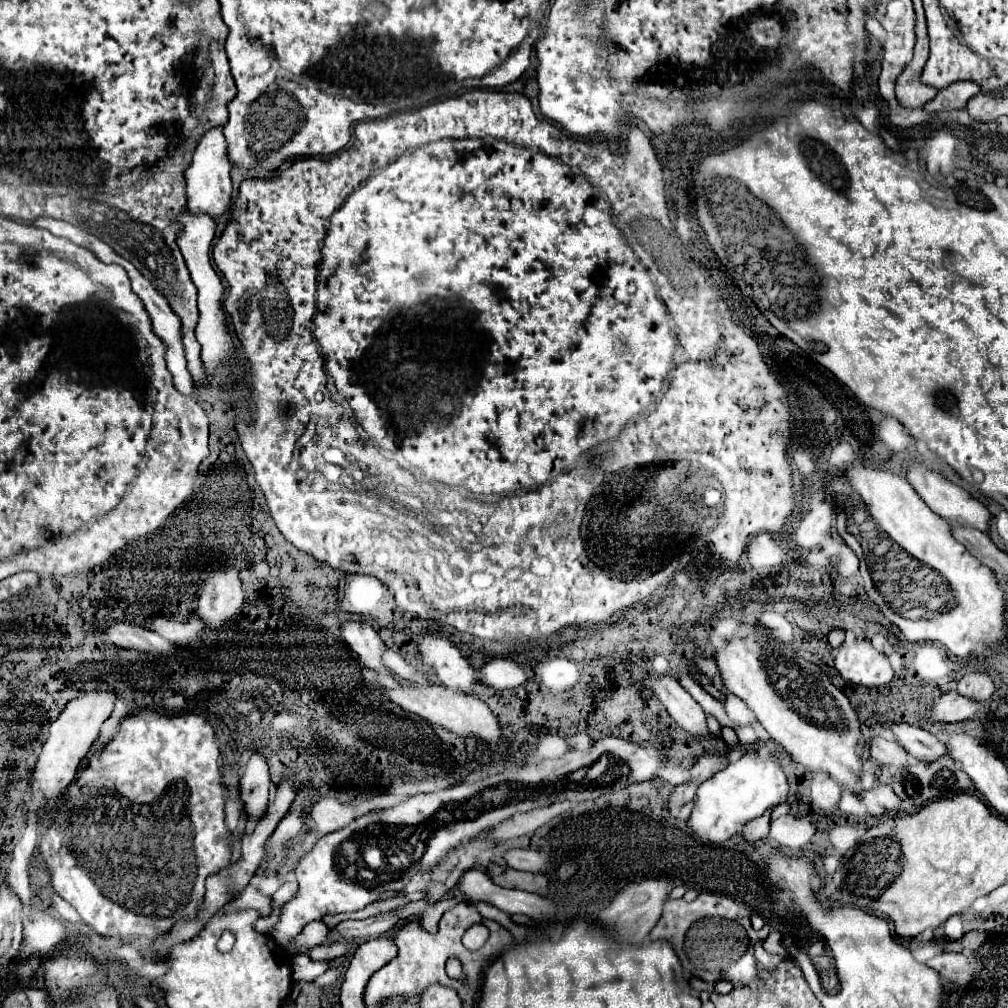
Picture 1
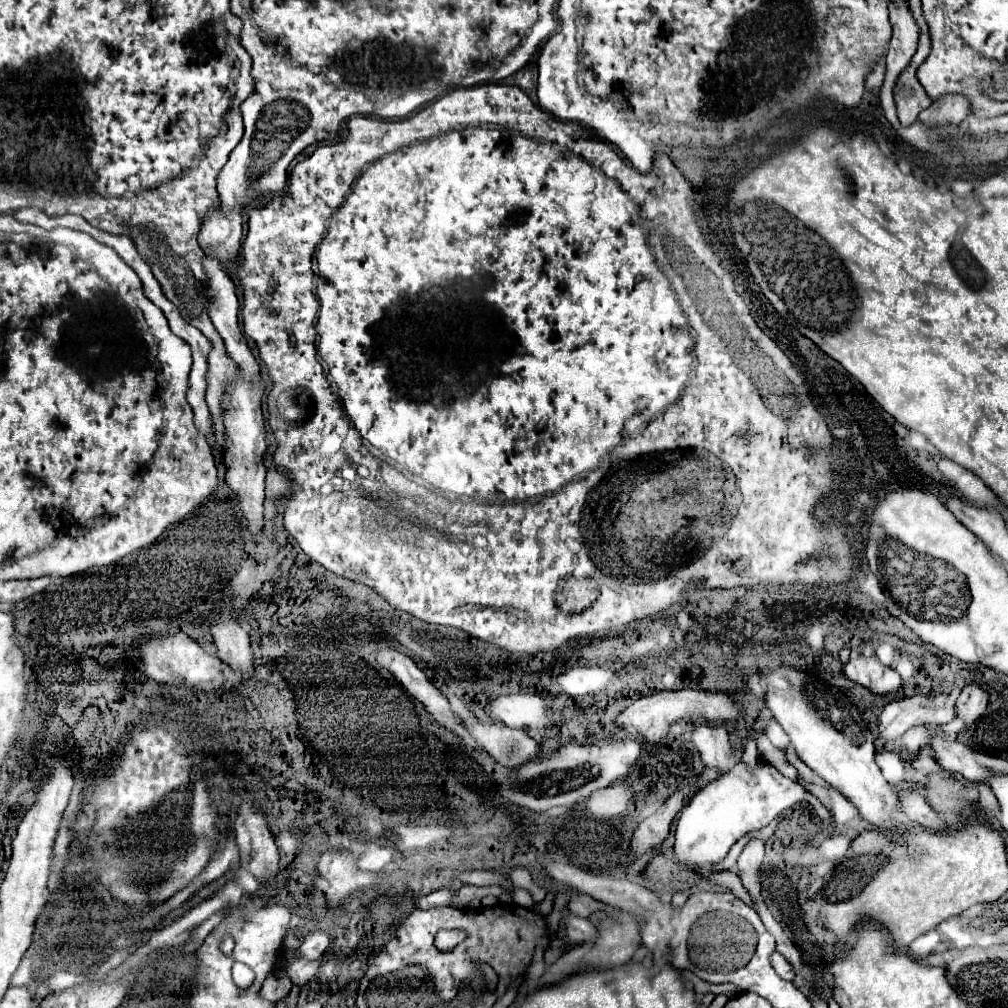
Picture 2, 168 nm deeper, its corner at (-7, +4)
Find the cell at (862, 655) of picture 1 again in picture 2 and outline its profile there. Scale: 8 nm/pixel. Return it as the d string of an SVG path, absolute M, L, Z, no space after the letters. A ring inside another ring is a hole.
M864 654L852 656L844 664L844 674L852 682L868 688L874 694L890 694L890 692L896 692L902 686L900 674L894 668L884 666L878 660L876 654L872 654L872 656L864 656Z

